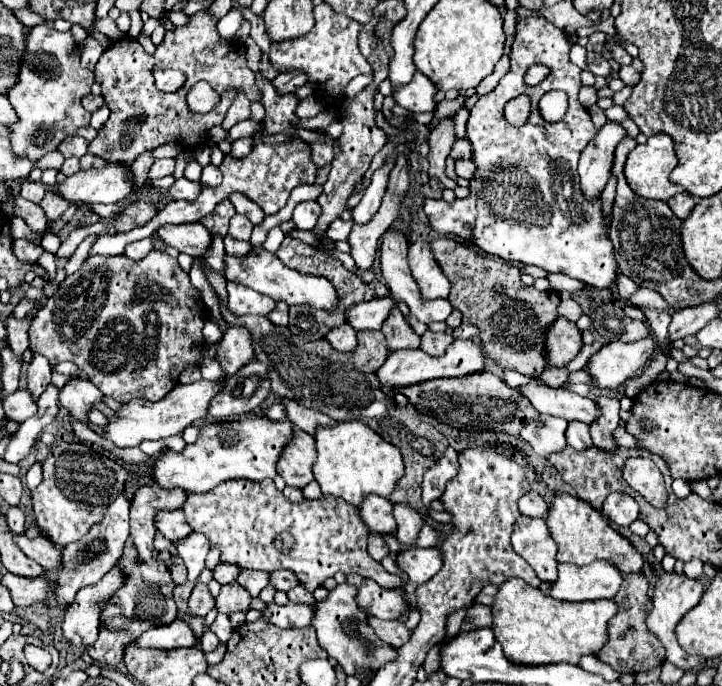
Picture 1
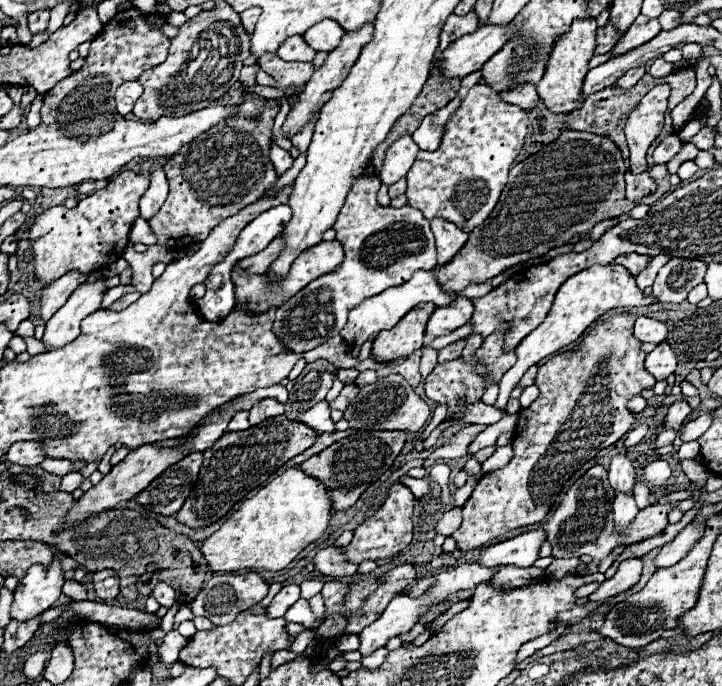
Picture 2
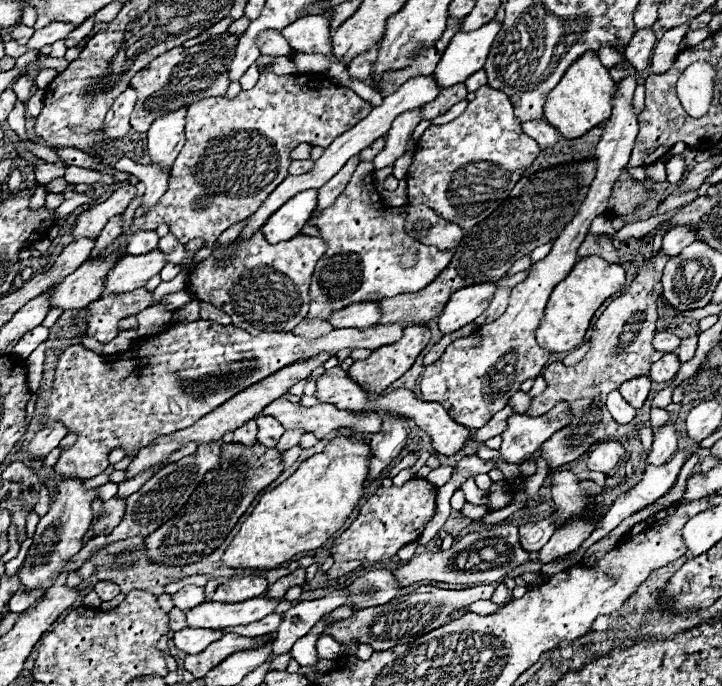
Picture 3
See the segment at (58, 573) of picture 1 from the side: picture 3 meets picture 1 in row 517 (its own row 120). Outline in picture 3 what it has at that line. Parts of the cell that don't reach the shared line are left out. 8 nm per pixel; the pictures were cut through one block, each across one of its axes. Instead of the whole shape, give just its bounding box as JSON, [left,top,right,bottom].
[104,88,138,140]

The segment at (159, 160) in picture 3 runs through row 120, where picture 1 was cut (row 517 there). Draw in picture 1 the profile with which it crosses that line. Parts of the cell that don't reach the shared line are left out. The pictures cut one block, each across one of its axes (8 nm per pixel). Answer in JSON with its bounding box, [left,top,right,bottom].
[154,510,190,542]

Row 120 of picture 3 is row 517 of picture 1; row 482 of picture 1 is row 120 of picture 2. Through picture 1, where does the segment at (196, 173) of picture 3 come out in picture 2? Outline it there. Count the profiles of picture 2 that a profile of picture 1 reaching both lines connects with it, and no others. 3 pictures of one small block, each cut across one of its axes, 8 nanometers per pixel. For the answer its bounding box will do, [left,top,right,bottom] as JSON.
[148,106,280,246]

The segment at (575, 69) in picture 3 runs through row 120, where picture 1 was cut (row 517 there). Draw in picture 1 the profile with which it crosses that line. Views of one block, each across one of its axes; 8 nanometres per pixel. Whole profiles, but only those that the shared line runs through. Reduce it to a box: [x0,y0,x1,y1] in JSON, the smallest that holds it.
[546,494,644,574]

